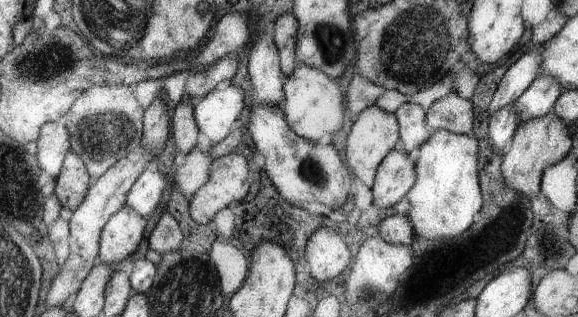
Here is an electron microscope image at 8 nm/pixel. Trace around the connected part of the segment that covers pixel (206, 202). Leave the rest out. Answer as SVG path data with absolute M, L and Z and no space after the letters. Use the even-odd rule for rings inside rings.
M238 126L238 128L234 128L234 132L230 132L230 136L224 142L212 146L208 150L210 158L214 160L210 164L210 182L194 194L194 198L192 198L190 206L188 206L192 220L196 224L200 224L200 226L206 226L206 224L214 222L214 218L218 216L218 212L222 212L224 208L228 208L232 202L244 200L250 194L250 184L252 184L250 182L250 174L252 172L250 172L248 160L242 154L238 154L240 152L240 144L242 144L242 136L244 136L244 132Z

